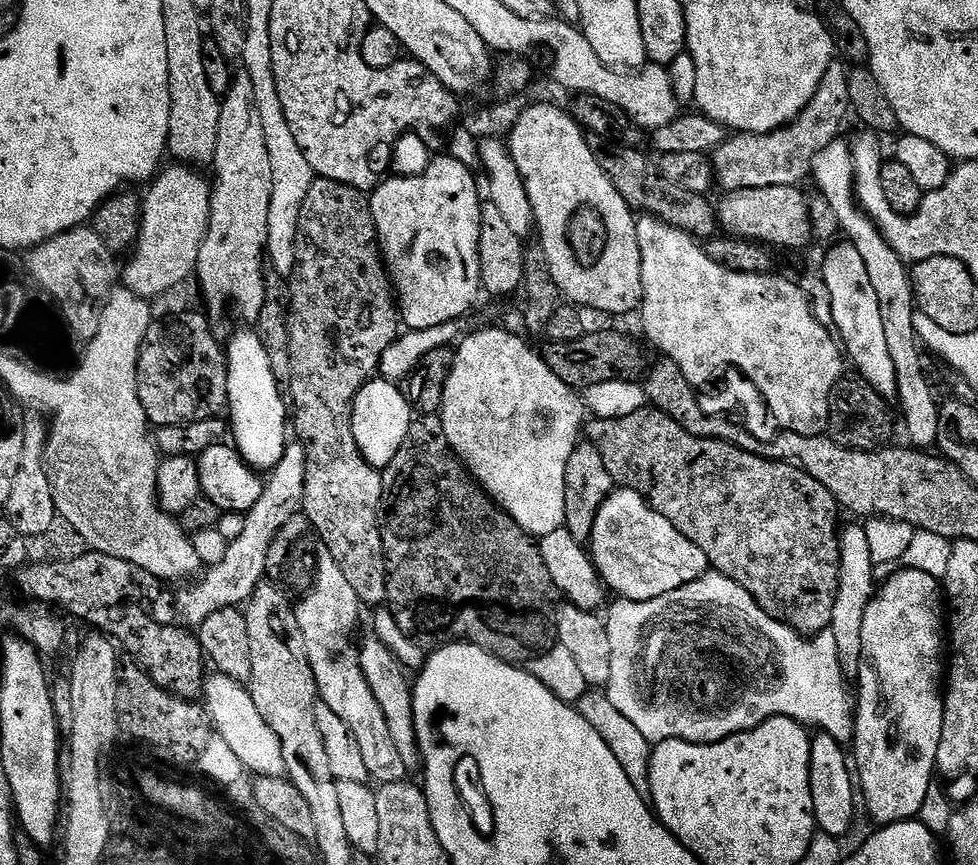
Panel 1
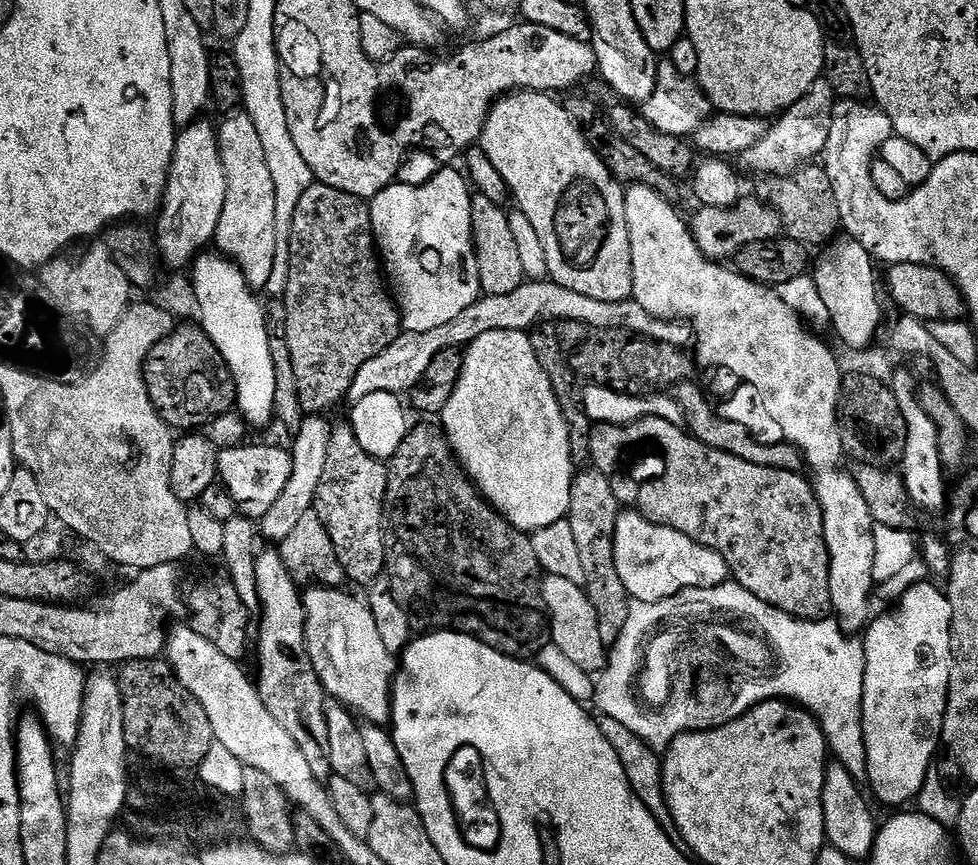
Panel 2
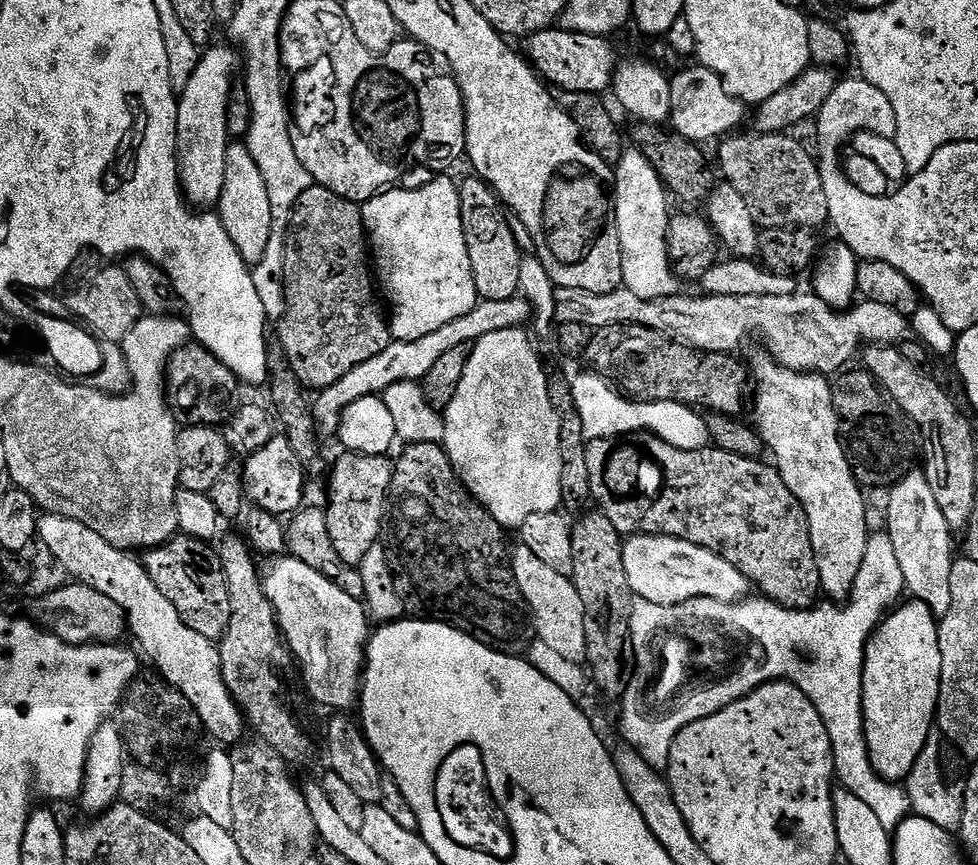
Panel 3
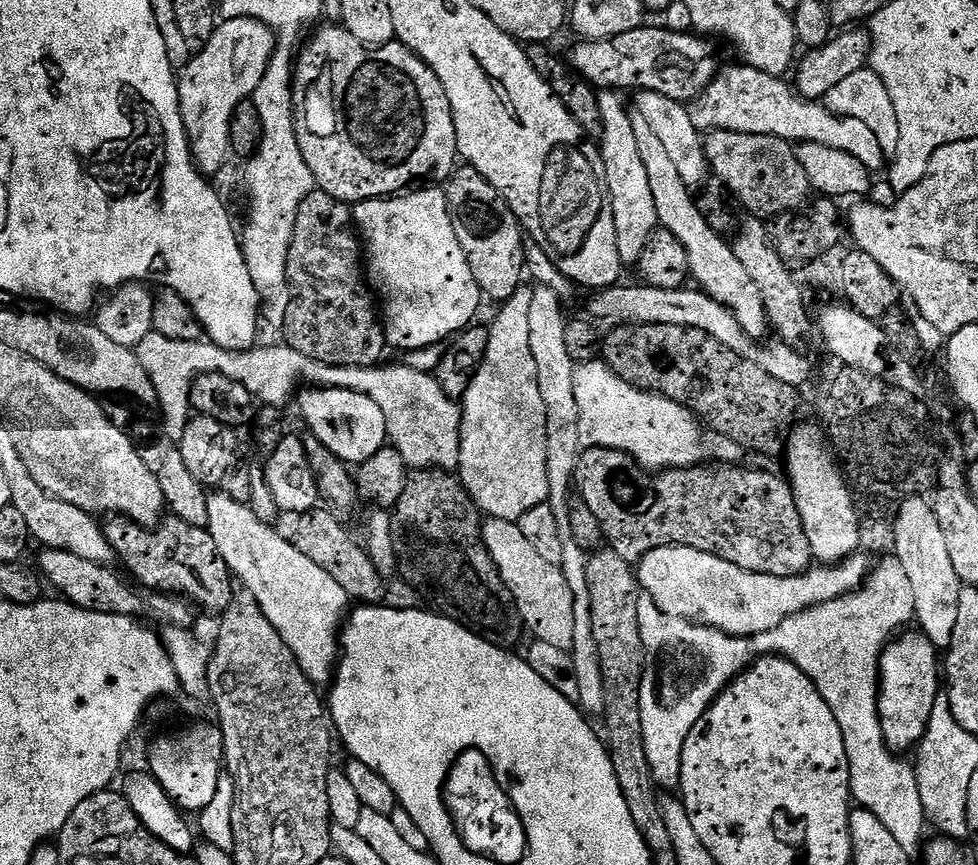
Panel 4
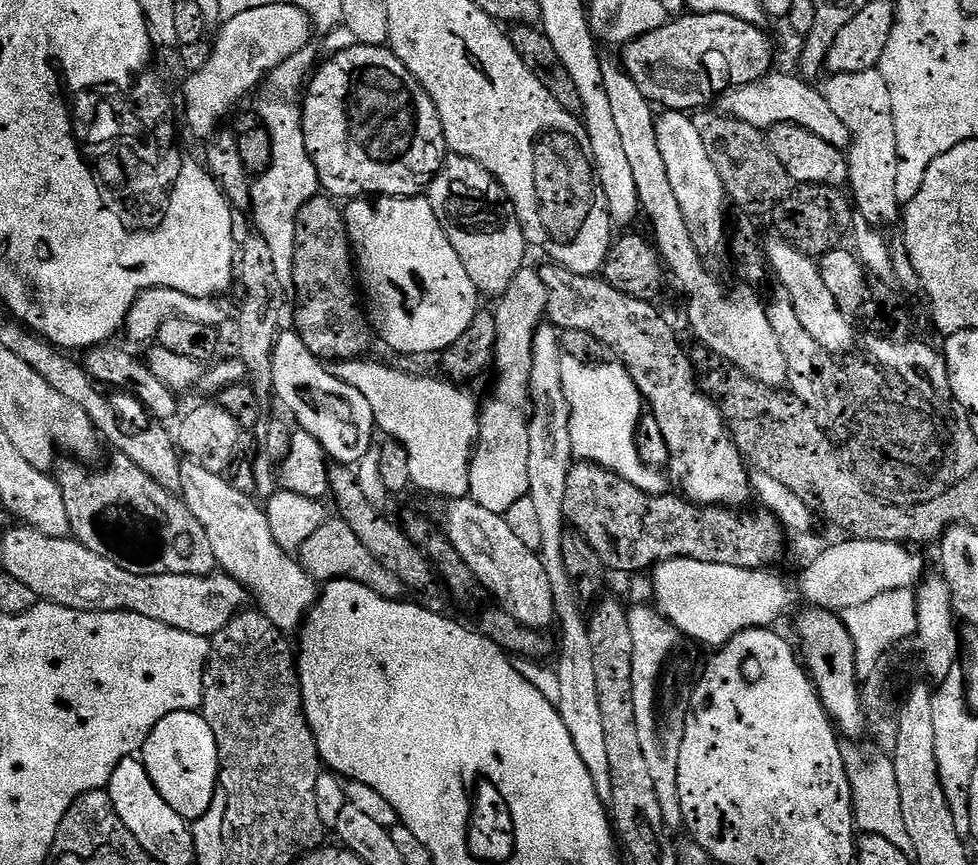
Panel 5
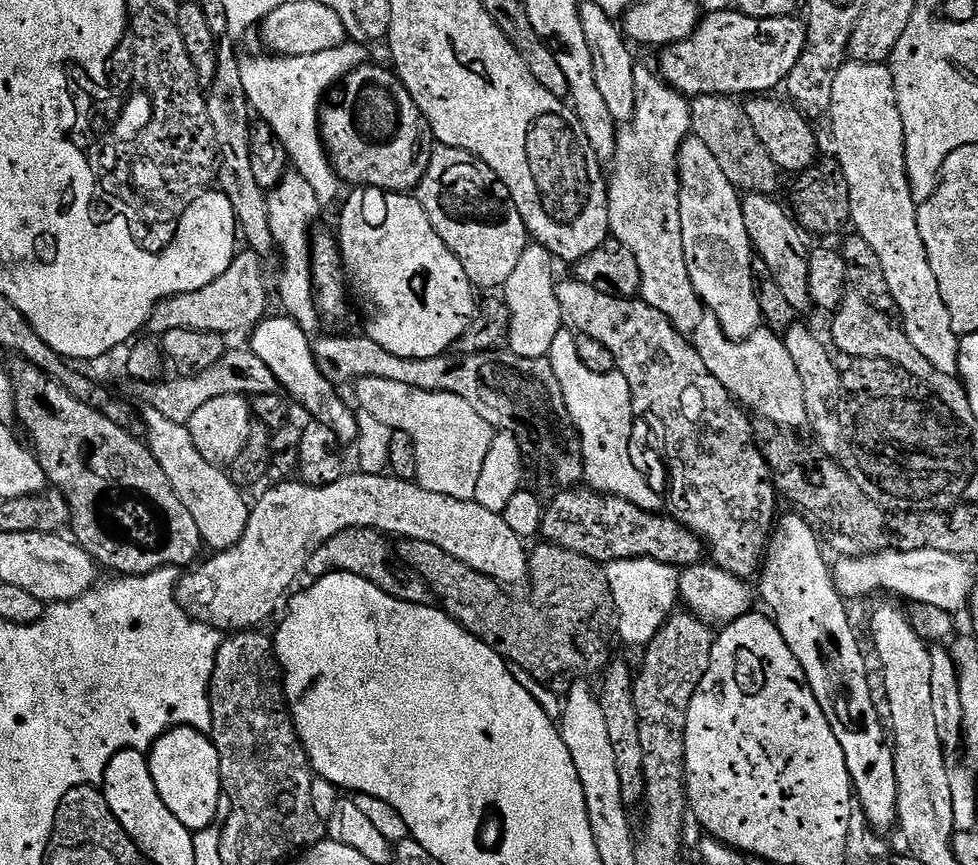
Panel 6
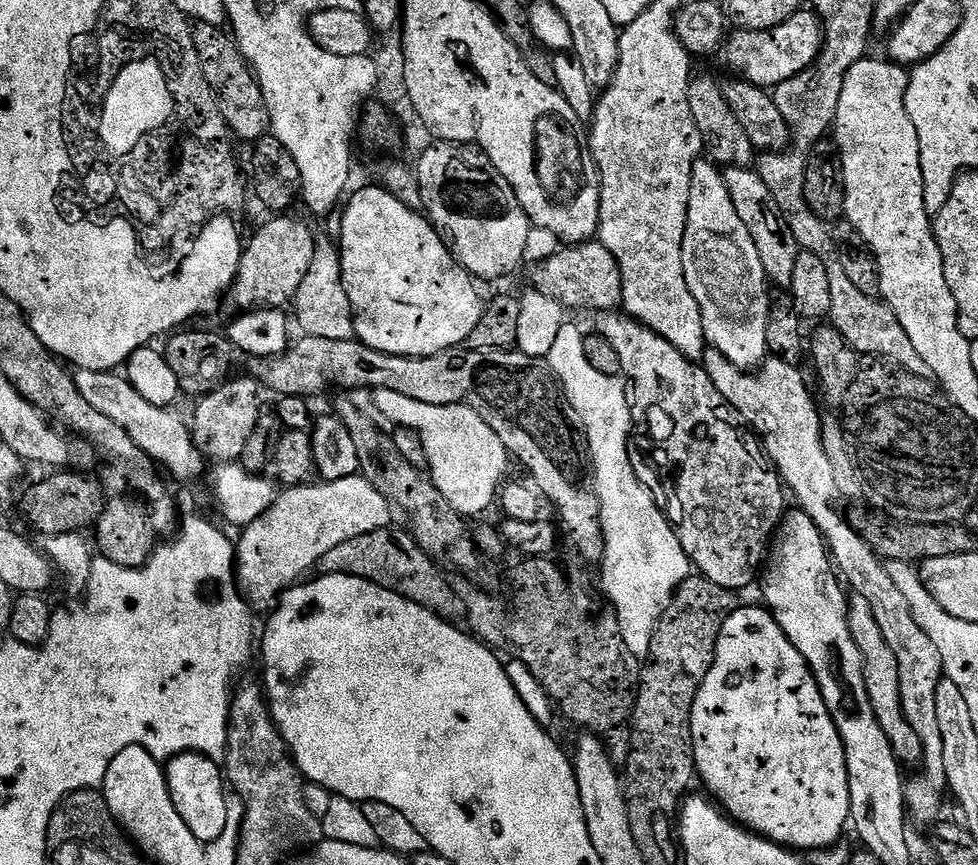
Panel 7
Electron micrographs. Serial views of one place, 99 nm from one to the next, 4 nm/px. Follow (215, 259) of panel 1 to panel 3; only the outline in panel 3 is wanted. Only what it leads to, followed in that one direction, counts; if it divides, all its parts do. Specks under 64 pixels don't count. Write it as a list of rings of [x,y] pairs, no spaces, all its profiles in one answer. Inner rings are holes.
[[[232,142],[228,145],[226,182],[222,186],[218,215],[226,234],[230,234],[230,242],[234,242],[238,254],[242,254],[245,262],[249,266],[262,262],[263,255],[270,246],[272,233],[270,197],[258,162],[254,162],[254,154],[250,154],[247,143]]]

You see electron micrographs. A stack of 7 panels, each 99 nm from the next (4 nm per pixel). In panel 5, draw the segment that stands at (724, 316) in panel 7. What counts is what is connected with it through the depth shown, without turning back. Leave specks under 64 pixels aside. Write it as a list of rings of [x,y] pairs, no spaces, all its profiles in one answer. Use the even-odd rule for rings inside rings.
[[[665,111],[656,122],[656,133],[658,134],[658,148],[662,150],[662,159],[666,162],[666,172],[670,174],[670,186],[674,186],[674,194],[678,197],[679,205],[686,222],[690,226],[690,234],[694,246],[700,251],[701,256],[711,258],[711,256],[725,255],[726,245],[730,240],[730,232],[724,229],[724,204],[726,205],[726,195],[721,178],[715,170],[714,162],[711,161],[709,151],[706,150],[705,143],[698,134],[697,127],[694,126],[693,117],[686,112]]]

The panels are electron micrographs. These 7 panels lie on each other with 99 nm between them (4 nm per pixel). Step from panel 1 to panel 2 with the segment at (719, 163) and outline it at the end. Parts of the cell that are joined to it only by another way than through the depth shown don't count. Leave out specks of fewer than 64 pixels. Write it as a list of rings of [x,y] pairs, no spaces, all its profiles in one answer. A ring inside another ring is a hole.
[[[823,78],[816,80],[814,86],[810,86],[810,90],[801,100],[794,102],[794,106],[790,106],[786,112],[779,113],[769,123],[768,133],[766,138],[762,138],[762,142],[750,146],[750,150],[739,156],[739,167],[745,173],[753,172],[756,178],[763,178],[790,175],[809,162],[815,161],[826,146],[831,112],[837,101],[836,91],[832,89],[830,82]]]

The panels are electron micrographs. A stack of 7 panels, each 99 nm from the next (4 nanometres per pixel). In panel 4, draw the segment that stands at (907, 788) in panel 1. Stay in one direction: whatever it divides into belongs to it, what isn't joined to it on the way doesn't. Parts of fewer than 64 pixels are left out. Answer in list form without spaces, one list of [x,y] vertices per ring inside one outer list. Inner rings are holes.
[[[919,631],[907,632],[885,644],[880,655],[880,725],[884,741],[896,754],[908,754],[904,752],[911,753],[917,747],[930,722],[935,698],[942,692],[938,650]]]

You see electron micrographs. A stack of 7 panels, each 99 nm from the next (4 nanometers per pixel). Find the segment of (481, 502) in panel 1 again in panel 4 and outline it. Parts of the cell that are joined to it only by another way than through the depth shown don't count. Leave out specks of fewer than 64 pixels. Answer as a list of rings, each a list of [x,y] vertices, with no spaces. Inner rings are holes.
[[[421,468],[413,471],[409,475],[406,486],[402,490],[402,498],[398,498],[396,507],[391,509],[392,515],[392,532],[393,544],[396,551],[396,562],[398,565],[399,575],[404,575],[404,580],[416,592],[421,592],[426,599],[429,600],[431,607],[435,609],[439,615],[450,618],[454,622],[458,622],[464,628],[469,628],[474,635],[480,636],[486,642],[496,644],[499,648],[508,648],[519,638],[522,633],[522,625],[520,615],[518,614],[518,606],[514,602],[514,598],[510,594],[510,590],[506,590],[506,586],[502,582],[502,578],[498,574],[498,570],[494,566],[494,562],[490,558],[486,546],[484,545],[484,530],[482,527],[482,513],[476,507],[476,503],[470,498],[470,494],[465,490],[464,485],[451,471],[443,468]]]

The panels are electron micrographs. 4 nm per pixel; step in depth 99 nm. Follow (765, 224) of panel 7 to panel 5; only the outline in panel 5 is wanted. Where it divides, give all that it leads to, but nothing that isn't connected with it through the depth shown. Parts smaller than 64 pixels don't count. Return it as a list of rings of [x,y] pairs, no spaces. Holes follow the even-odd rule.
[[[772,234],[764,240],[764,252],[768,255],[768,267],[780,279],[784,286],[783,291],[790,298],[794,310],[798,310],[798,316],[802,318],[802,326],[813,335],[814,339],[828,352],[841,354],[848,352],[856,344],[856,332],[852,329],[849,313],[844,312],[838,302],[830,295],[826,282],[822,282],[820,265],[805,252],[800,252],[790,241],[785,240],[779,234]]]

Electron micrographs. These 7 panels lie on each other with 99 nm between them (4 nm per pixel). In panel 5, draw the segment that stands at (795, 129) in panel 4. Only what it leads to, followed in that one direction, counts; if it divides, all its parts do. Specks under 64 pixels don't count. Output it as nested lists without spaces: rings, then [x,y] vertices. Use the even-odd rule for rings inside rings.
[[[773,70],[758,82],[728,89],[719,97],[718,108],[725,116],[740,119],[761,130],[773,128],[776,124],[797,124],[810,130],[810,134],[818,134],[818,138],[822,138],[822,142],[830,142],[830,146],[841,150],[851,149],[851,127],[834,114],[825,93],[816,86],[799,75],[787,76],[784,72]]]

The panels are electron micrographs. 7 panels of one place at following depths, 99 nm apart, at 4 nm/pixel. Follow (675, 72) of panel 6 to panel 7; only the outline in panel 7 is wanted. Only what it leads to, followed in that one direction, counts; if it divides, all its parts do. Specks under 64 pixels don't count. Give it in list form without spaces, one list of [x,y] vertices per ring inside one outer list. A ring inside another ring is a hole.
[[[801,10],[785,22],[778,25],[777,28],[770,30],[758,30],[757,32],[746,32],[736,30],[724,41],[724,47],[720,49],[719,59],[724,59],[724,64],[729,68],[733,77],[741,80],[748,80],[751,84],[757,84],[765,90],[774,90],[782,82],[802,74],[806,69],[815,64],[820,56],[820,47],[824,45],[824,30],[820,23],[819,16],[812,10]]]

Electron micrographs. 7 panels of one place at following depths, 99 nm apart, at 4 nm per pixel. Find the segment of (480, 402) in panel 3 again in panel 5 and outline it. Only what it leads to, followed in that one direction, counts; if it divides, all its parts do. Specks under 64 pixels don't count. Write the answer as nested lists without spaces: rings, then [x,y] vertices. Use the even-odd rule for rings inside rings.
[[[531,266],[521,268],[497,304],[496,389],[482,404],[480,439],[470,468],[470,499],[478,506],[486,506],[486,510],[507,514],[518,498],[528,495],[530,486],[530,370],[536,329],[545,323],[548,311],[546,286],[542,286],[539,271]]]

